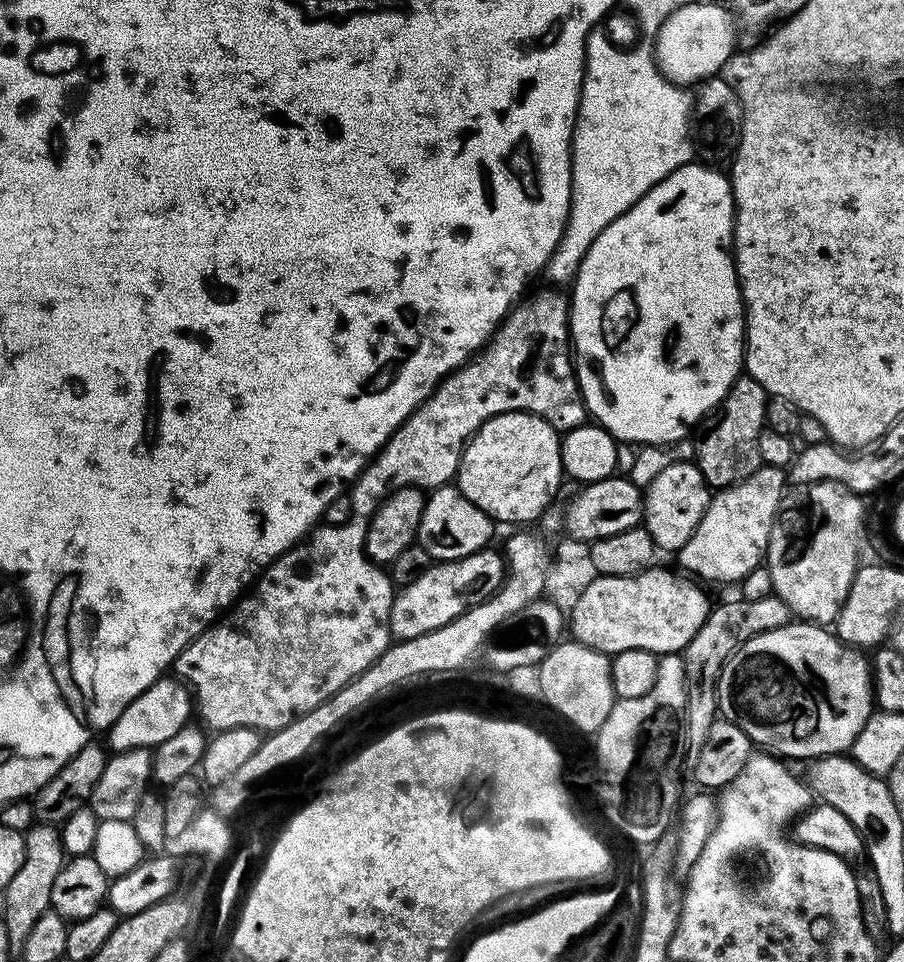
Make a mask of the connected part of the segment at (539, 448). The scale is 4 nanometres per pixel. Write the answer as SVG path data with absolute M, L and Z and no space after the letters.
M503 412L494 418L490 418L486 423L474 433L471 440L464 445L464 456L460 459L460 471L458 473L458 487L460 493L470 502L474 502L474 506L478 506L478 510L482 510L485 514L492 517L493 521L504 524L520 524L516 526L528 526L528 523L539 521L540 516L547 510L548 505L557 499L556 491L560 488L560 480L562 481L562 469L560 467L560 441L561 433L557 432L541 416L533 416L530 412Z

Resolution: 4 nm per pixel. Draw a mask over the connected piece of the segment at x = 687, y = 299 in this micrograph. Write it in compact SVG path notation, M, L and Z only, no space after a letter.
M689 162L674 170L662 182L658 182L626 214L622 214L598 238L586 254L582 266L576 271L576 279L570 291L570 344L574 349L574 367L576 384L584 400L587 415L600 427L606 429L617 442L624 440L628 444L672 446L695 429L696 425L712 409L720 405L720 400L730 390L736 377L741 375L742 367L738 364L744 351L742 338L744 334L743 302L741 292L732 281L732 263L730 263L730 245L732 233L728 231L734 223L734 205L732 202L732 182L727 175L719 172L719 167L707 163Z

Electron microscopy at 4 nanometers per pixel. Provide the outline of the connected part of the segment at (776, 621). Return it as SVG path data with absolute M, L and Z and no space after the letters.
M775 594L766 598L758 598L750 602L743 598L728 600L711 609L702 622L698 634L690 638L690 642L682 653L686 670L686 718L684 719L684 742L686 756L695 762L702 750L702 742L706 742L706 734L710 734L712 721L717 719L716 695L718 694L718 674L722 674L722 666L750 638L790 623L790 613L786 602Z

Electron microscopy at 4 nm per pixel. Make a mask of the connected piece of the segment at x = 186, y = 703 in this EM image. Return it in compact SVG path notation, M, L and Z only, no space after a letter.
M179 678L167 679L156 680L149 688L142 690L142 694L138 694L138 698L134 698L134 702L130 702L130 706L126 706L122 714L118 714L112 727L107 729L107 747L113 753L135 748L155 750L162 742L166 742L166 738L178 734L178 730L189 727L191 720L188 719L194 716L191 687Z

